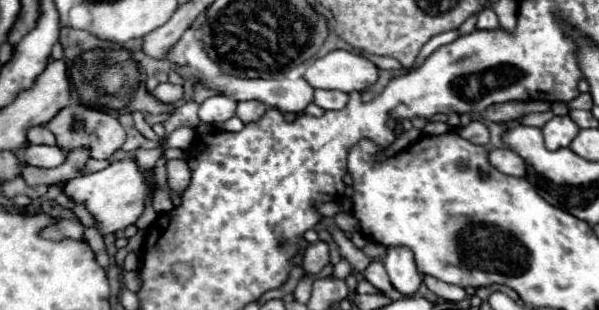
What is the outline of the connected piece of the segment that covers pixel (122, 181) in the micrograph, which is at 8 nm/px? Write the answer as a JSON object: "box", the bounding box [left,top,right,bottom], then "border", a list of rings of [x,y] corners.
{"box":[63,158,157,236],"border":[[[123,158],[123,160],[111,162],[101,172],[69,180],[63,186],[63,192],[71,196],[75,202],[83,202],[89,208],[89,212],[99,220],[97,230],[105,236],[109,232],[117,232],[135,224],[145,210],[145,200],[155,192],[155,188],[157,188],[157,182],[155,182],[153,170],[141,170],[135,158]]]}

